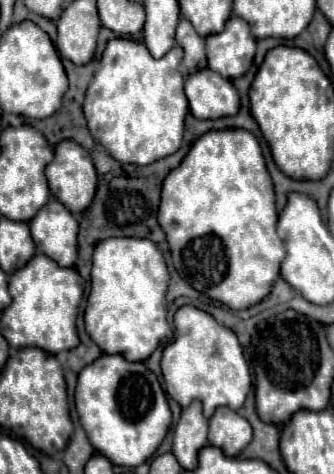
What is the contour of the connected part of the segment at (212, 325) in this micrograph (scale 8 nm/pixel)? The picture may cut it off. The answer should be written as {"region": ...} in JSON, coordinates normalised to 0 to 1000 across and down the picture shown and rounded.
{"region":[[[566,641],[524,658],[518,684],[524,705],[482,747],[482,785],[500,831],[542,861],[560,861],[578,844],[602,844],[614,882],[632,882],[650,857],[716,865],[751,823],[751,785],[698,696],[656,684],[626,658]]]}

